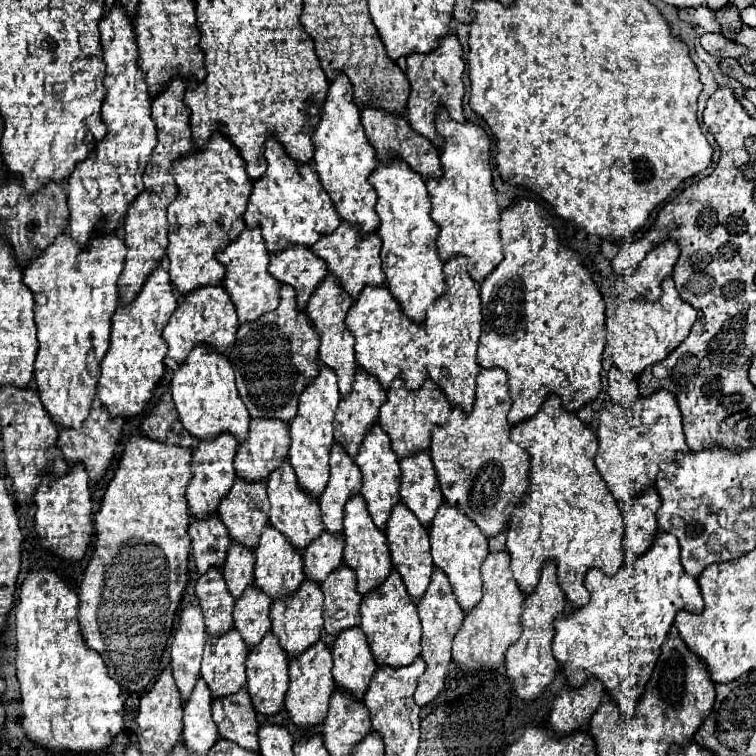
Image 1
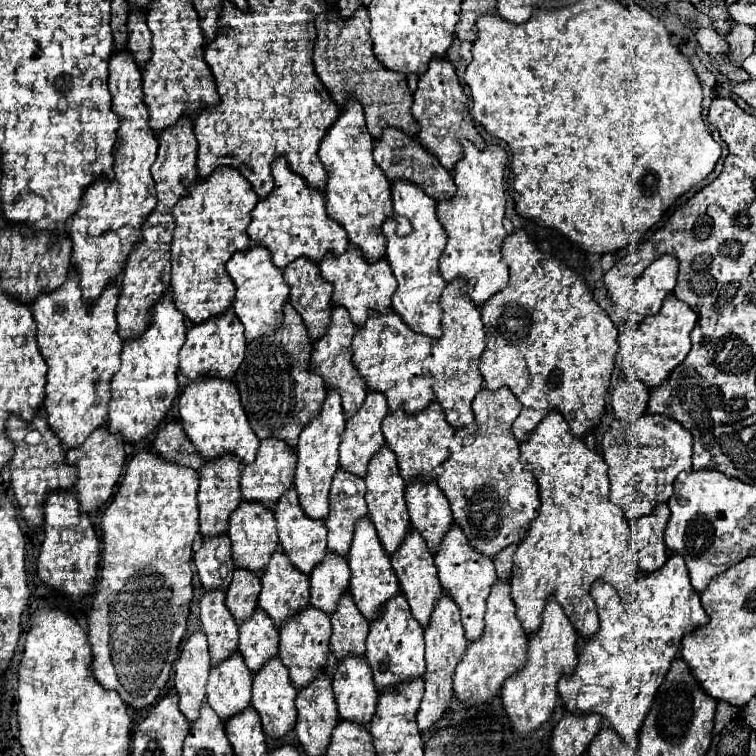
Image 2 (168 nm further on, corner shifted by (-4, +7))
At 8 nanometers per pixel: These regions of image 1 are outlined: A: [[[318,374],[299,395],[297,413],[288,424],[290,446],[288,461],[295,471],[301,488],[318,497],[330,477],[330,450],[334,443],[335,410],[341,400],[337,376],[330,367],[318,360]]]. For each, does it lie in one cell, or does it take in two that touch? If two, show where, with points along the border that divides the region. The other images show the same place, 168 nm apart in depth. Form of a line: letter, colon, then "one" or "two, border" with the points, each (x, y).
A: one

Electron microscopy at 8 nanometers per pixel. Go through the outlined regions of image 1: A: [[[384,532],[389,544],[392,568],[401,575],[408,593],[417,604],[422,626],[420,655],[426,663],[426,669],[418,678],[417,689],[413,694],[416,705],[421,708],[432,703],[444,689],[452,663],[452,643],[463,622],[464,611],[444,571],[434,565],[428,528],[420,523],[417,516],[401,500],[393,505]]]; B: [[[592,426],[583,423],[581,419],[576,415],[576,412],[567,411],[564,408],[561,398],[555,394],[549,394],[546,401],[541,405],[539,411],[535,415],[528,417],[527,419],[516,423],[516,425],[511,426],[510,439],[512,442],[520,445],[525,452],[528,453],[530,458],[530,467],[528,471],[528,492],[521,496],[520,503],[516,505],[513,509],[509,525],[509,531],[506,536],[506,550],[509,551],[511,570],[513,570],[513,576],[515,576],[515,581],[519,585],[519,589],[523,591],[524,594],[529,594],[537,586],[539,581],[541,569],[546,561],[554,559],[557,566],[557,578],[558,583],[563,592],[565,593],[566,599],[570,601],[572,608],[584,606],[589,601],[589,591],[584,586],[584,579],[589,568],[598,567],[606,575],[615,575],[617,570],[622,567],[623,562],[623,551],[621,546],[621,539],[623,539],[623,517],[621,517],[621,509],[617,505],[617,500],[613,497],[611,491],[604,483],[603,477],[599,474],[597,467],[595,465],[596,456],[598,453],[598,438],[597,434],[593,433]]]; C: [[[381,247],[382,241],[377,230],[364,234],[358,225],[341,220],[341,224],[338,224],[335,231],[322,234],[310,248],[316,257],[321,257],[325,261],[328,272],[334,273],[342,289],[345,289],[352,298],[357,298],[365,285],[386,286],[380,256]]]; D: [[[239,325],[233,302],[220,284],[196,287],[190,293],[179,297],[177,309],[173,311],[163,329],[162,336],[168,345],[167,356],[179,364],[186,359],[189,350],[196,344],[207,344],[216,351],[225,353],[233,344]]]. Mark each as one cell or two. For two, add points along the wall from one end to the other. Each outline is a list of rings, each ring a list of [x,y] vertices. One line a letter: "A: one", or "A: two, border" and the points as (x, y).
A: two, border (435, 566), (430, 573), (426, 589), (417, 604)
B: one
C: one
D: one

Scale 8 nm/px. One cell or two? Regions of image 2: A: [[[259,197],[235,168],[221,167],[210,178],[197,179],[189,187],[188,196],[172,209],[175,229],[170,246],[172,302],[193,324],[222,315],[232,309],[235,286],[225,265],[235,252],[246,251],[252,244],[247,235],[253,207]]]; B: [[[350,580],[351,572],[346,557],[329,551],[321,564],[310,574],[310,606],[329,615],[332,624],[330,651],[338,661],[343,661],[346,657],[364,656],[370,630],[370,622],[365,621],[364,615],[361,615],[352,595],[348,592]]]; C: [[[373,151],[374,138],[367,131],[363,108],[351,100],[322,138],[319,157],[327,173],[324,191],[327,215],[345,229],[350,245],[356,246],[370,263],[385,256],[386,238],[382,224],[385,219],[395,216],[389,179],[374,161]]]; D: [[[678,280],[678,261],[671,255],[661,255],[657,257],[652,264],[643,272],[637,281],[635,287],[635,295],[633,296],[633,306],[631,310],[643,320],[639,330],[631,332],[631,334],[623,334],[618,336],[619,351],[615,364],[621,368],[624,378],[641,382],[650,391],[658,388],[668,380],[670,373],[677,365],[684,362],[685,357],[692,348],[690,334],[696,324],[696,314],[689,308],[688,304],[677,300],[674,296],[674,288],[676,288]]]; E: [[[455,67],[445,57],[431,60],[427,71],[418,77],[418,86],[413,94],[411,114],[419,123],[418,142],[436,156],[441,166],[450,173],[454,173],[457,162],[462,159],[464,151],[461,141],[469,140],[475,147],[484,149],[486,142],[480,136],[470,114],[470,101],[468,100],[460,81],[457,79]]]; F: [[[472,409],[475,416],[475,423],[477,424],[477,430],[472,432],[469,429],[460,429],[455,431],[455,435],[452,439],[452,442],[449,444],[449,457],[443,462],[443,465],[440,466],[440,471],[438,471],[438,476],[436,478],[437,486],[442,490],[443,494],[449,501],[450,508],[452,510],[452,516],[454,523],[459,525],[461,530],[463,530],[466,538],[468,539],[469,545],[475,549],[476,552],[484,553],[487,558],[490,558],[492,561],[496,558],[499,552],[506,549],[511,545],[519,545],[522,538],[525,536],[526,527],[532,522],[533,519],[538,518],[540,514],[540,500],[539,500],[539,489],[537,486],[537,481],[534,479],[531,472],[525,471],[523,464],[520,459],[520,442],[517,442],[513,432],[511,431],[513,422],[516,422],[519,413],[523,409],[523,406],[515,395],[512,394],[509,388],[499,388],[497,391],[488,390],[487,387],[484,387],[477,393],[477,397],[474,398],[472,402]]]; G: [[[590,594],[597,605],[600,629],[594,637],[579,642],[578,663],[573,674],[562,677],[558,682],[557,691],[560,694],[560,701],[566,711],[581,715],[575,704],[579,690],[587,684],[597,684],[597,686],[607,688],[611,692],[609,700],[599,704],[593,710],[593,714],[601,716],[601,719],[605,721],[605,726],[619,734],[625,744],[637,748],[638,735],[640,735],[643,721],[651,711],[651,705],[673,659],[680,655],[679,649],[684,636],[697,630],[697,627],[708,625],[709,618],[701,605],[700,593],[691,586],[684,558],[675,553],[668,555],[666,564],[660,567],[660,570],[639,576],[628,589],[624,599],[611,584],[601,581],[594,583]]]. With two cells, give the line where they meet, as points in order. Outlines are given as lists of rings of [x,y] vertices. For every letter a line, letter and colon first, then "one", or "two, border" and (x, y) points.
A: one
B: two, border (347, 591), (337, 600), (336, 608), (329, 616)
C: one
D: two, border (673, 293), (670, 293), (662, 301), (661, 307), (656, 314), (642, 319)
E: one
F: one
G: one

